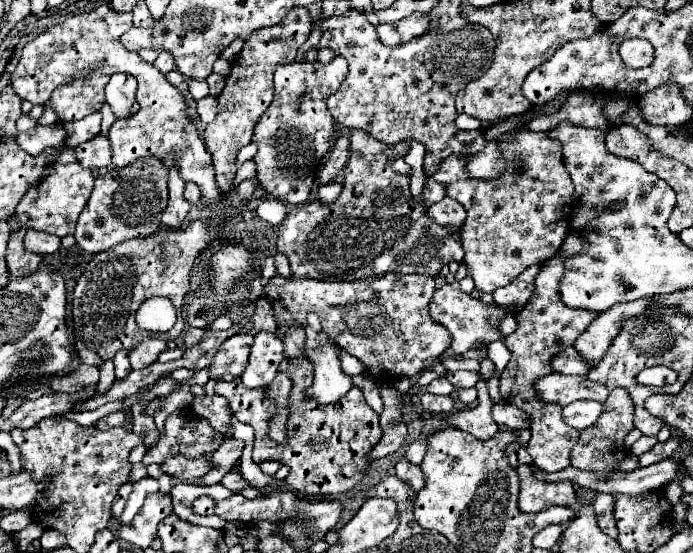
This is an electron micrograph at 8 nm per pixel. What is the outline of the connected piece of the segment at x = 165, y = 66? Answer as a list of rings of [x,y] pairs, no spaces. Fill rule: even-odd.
[[[160,52],[156,62],[154,62],[154,66],[160,68],[162,74],[168,74],[168,72],[174,70],[174,60],[172,60],[172,56],[168,56],[168,52]]]

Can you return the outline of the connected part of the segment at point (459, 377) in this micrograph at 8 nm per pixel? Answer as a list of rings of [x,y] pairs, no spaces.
[[[448,372],[446,376],[456,388],[472,388],[480,380],[476,372]]]

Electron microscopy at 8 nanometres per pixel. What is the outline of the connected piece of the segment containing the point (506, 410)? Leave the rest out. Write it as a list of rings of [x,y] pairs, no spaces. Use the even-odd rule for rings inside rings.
[[[494,404],[492,416],[496,420],[496,424],[504,424],[506,428],[530,428],[532,420],[528,418],[526,412],[522,412],[518,406],[514,404]]]

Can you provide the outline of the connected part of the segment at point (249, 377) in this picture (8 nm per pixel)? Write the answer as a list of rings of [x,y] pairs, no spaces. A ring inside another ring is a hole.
[[[258,332],[254,336],[250,362],[248,362],[246,372],[242,374],[242,382],[248,388],[268,386],[274,380],[282,358],[284,358],[282,340],[270,332]]]

